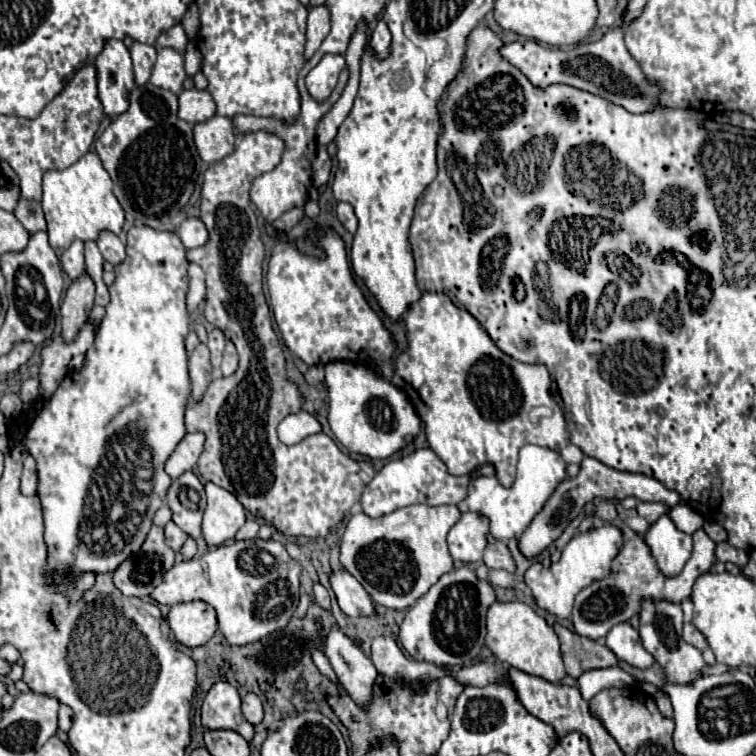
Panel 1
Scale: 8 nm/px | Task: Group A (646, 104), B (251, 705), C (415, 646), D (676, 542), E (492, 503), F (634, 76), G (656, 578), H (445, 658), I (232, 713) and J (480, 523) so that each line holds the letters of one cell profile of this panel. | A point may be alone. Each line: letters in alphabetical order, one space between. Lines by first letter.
A F
B
C H
D
E
G
I
J

